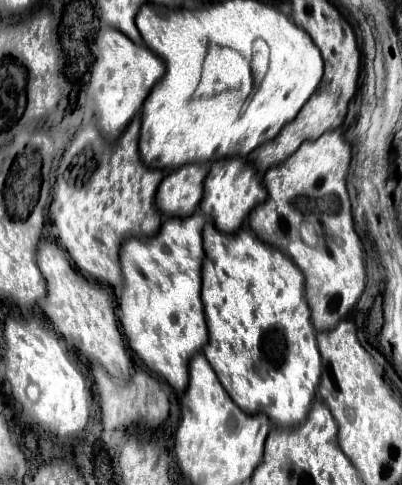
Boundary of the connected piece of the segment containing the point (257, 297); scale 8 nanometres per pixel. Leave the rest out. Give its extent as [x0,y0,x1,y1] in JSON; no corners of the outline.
[202,224,320,426]

